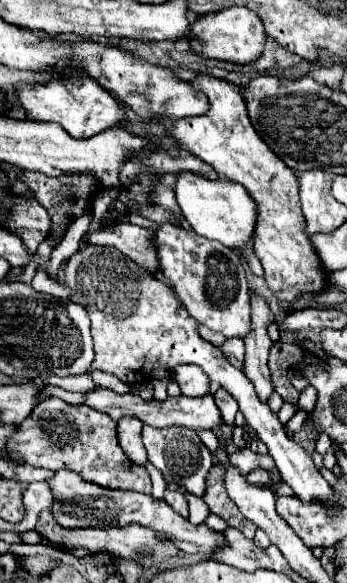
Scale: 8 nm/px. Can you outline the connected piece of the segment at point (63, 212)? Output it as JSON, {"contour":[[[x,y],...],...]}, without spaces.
{"contour":[[[22,171],[18,175],[34,193],[40,205],[44,205],[52,217],[52,233],[66,229],[70,221],[80,217],[92,207],[92,175],[70,175],[50,179],[42,173]]]}

